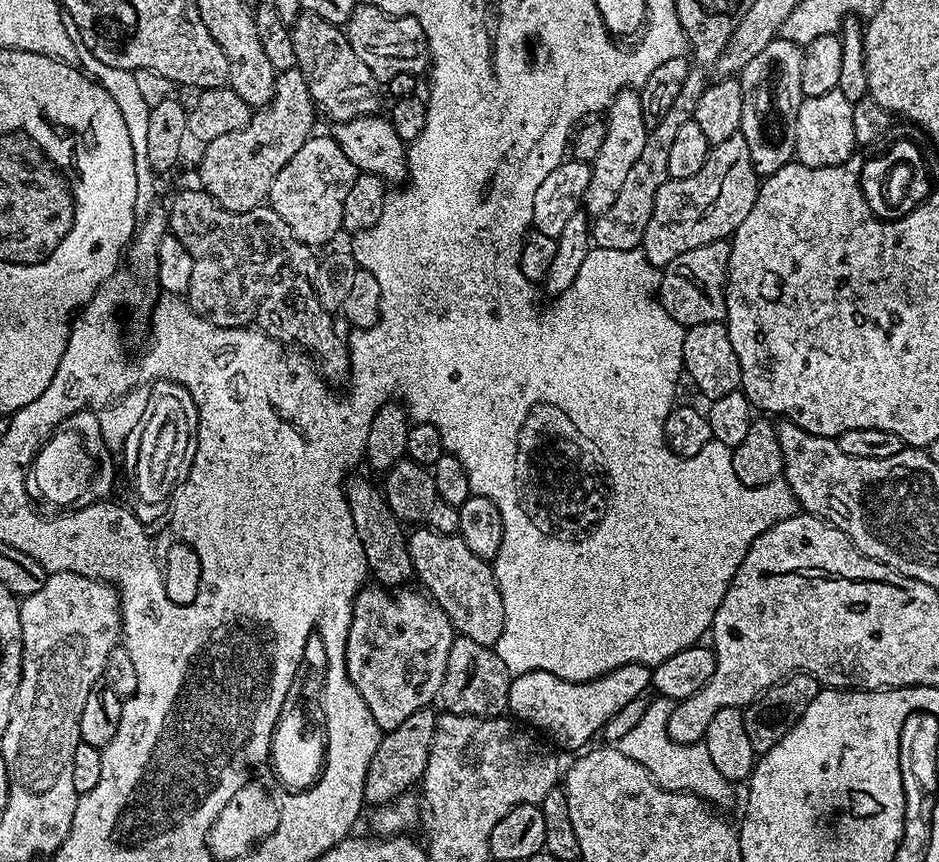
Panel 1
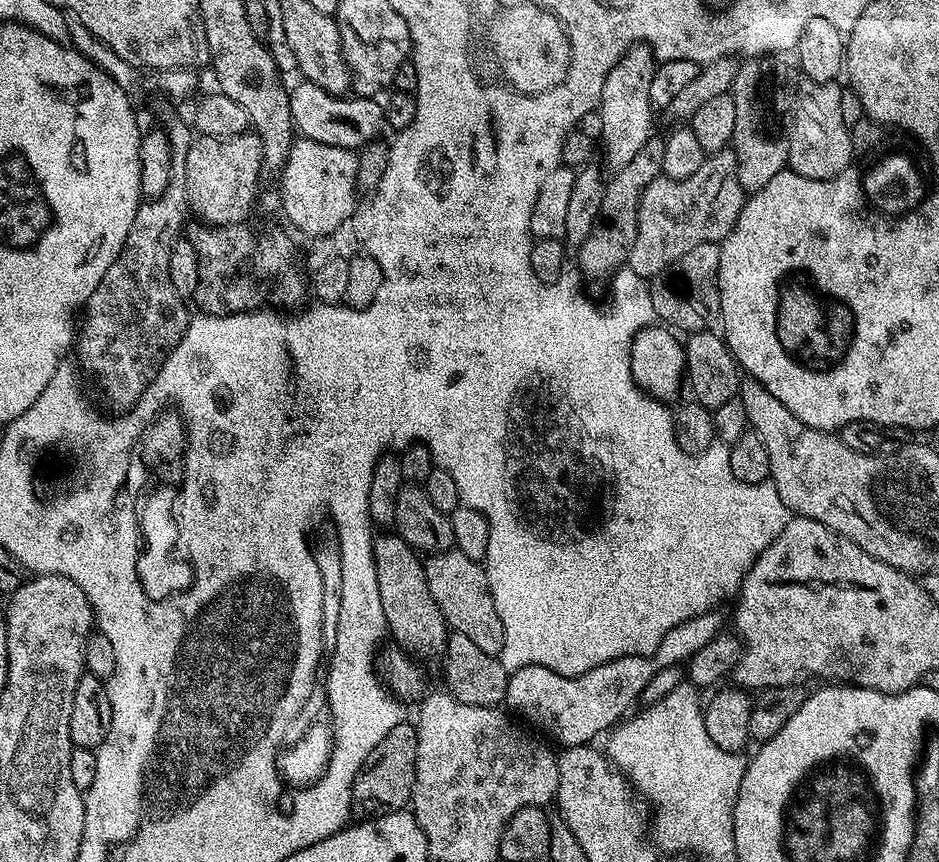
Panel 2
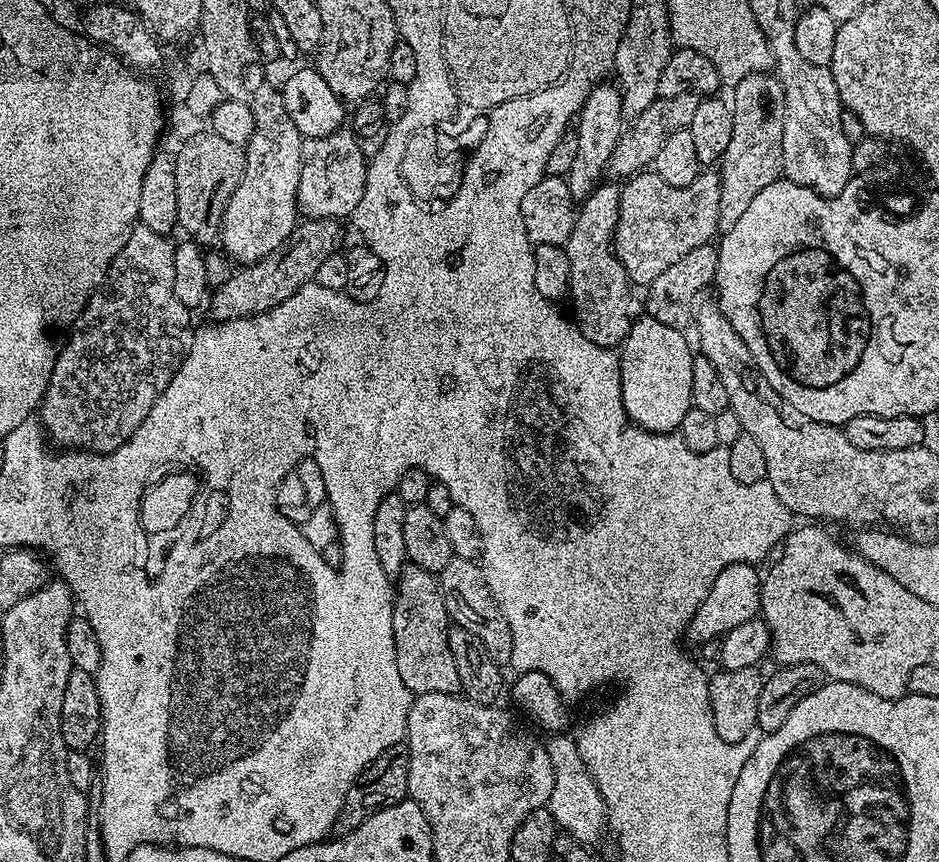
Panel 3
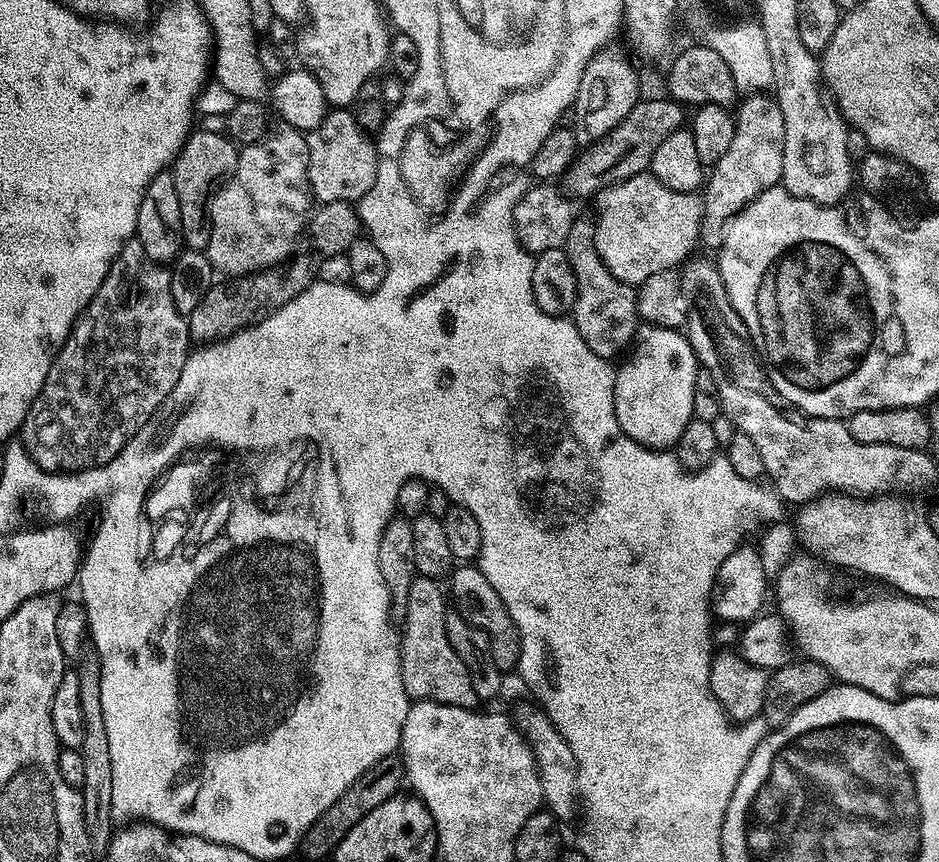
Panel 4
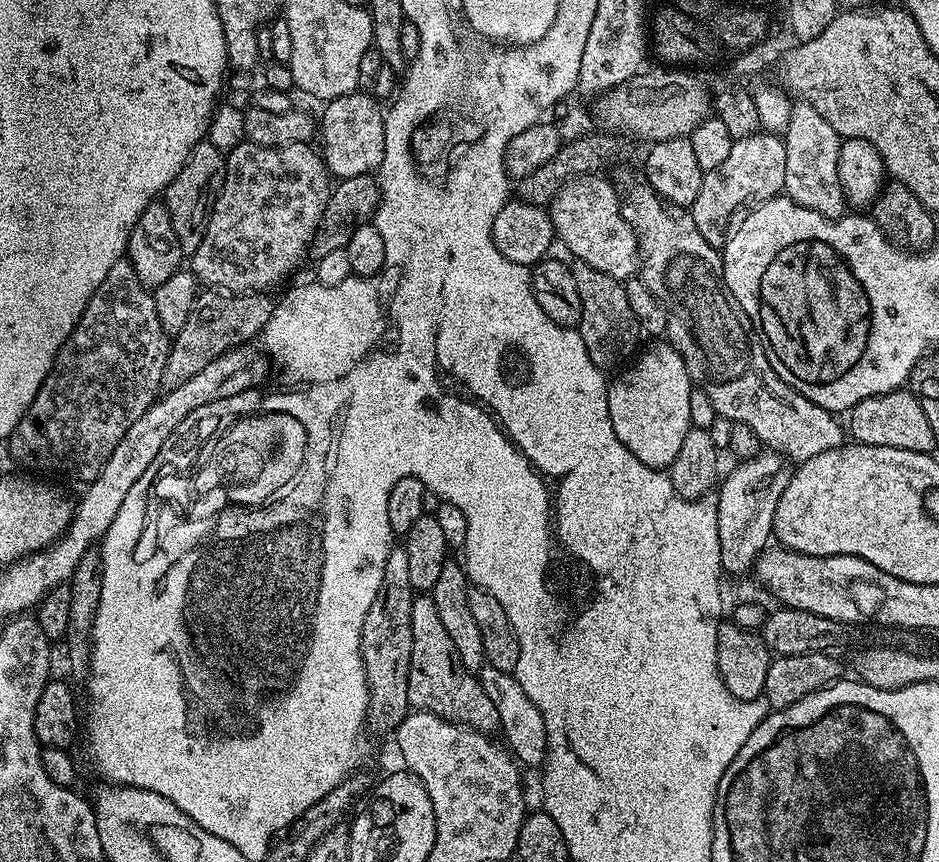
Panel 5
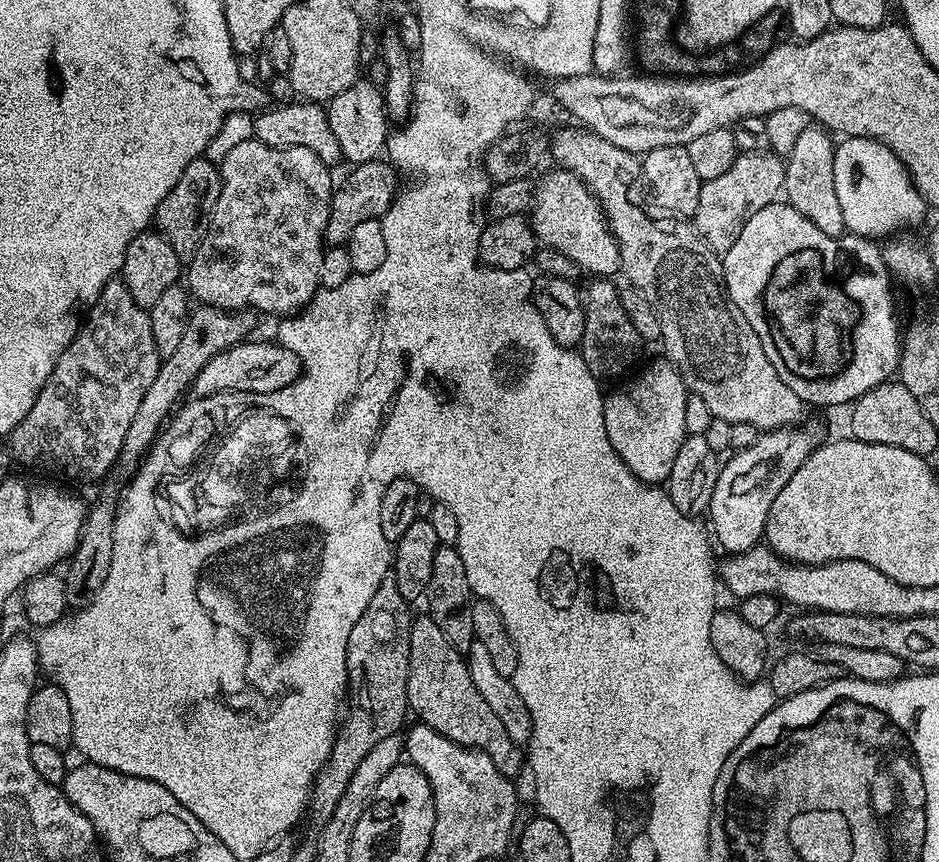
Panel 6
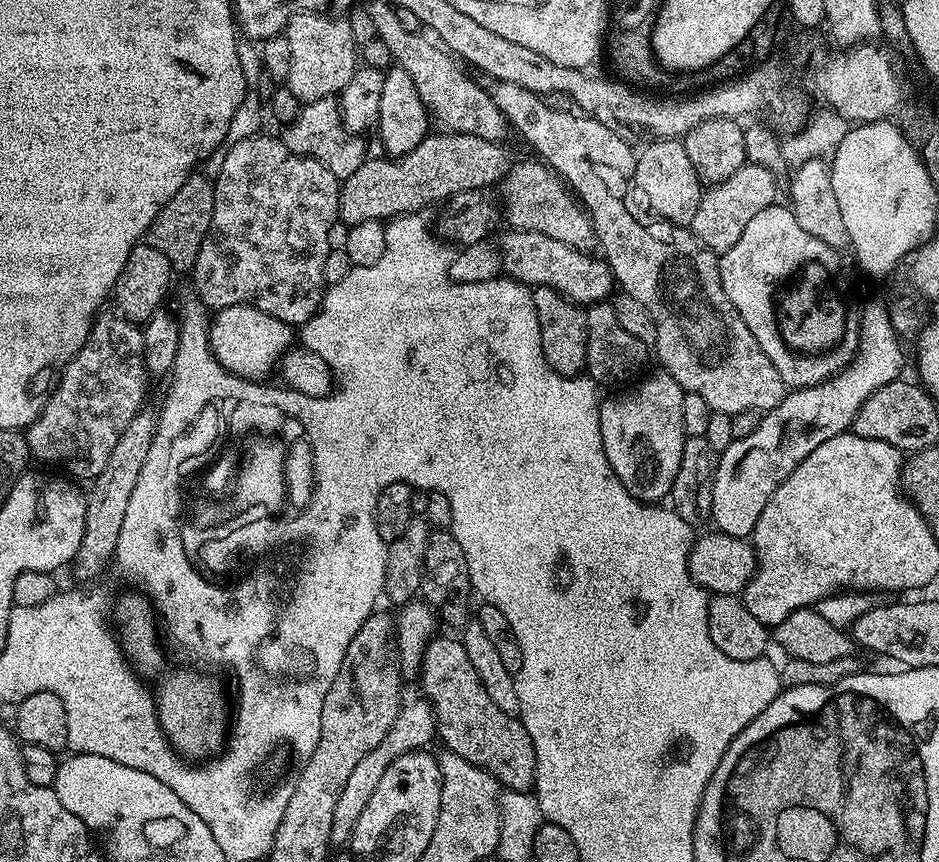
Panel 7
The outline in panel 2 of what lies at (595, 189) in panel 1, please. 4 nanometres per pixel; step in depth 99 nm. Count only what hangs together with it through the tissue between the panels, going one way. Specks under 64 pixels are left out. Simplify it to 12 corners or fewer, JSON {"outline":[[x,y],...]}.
{"outline":[[637,42],[602,82],[604,160],[620,171],[653,137],[657,63]]}

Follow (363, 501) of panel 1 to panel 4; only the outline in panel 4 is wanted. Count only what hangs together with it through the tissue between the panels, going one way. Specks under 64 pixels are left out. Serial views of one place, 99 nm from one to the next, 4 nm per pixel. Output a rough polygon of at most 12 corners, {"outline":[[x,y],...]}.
{"outline":[[410,586],[398,640],[413,701],[475,709],[462,658],[446,638],[446,592]]}

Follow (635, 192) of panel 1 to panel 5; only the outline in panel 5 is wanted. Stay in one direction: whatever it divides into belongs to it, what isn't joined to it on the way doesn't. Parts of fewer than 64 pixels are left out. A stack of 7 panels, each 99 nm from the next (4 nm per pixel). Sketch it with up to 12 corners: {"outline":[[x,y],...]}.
{"outline":[[573,259],[590,362],[623,365],[638,333],[624,284]]}

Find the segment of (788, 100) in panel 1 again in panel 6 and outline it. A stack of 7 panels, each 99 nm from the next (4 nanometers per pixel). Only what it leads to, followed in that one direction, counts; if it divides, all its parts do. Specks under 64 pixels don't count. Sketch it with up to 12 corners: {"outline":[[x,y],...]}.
{"outline":[[740,152],[703,181],[694,231],[713,252],[777,203],[785,161]]}

